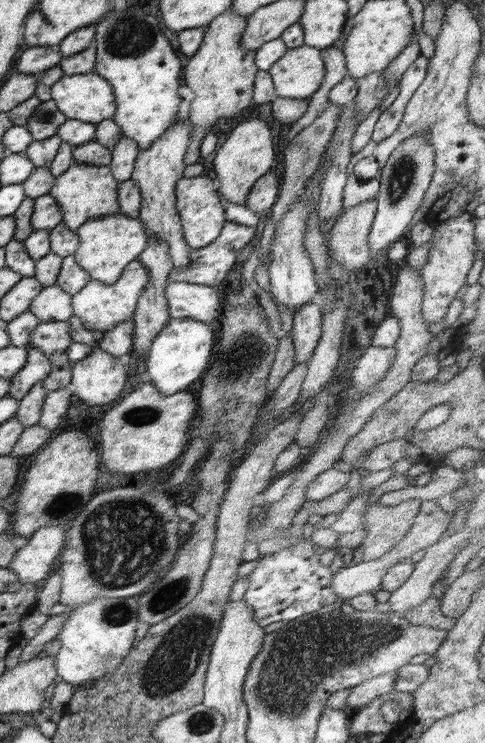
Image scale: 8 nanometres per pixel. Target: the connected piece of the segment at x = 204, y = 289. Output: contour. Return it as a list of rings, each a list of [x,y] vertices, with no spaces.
[[[169,282],[165,288],[171,318],[189,318],[209,324],[221,316],[217,287],[189,282]]]

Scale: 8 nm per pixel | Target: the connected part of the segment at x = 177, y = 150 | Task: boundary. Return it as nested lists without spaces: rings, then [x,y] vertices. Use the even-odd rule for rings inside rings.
[[[172,123],[146,150],[140,150],[131,174],[131,179],[142,195],[138,219],[144,223],[148,238],[154,235],[168,243],[174,269],[188,266],[191,251],[184,240],[181,218],[176,208],[176,184],[184,176],[182,172],[187,166],[184,157],[191,139],[190,133],[189,123]]]

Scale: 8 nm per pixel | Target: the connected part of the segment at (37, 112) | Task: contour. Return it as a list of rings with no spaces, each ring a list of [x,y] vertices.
[[[50,99],[42,101],[30,114],[25,127],[30,131],[33,140],[50,138],[57,134],[58,127],[67,119],[56,103]]]

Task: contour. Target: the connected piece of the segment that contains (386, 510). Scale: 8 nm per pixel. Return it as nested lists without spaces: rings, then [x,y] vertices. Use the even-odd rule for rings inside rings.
[[[411,498],[396,506],[377,502],[368,504],[363,514],[363,525],[368,534],[361,543],[363,560],[376,560],[392,551],[414,525],[423,501]]]

